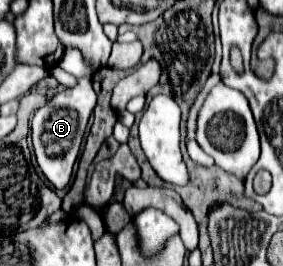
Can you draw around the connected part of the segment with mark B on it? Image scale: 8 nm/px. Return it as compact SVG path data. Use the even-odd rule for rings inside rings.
M80 79L76 87L60 91L32 117L32 141L34 141L36 161L54 189L64 189L70 181L72 167L74 161L78 159L88 120L94 107L96 107L96 93L92 89L92 83L90 79L88 81ZM46 151L52 151L52 155L48 155Z

